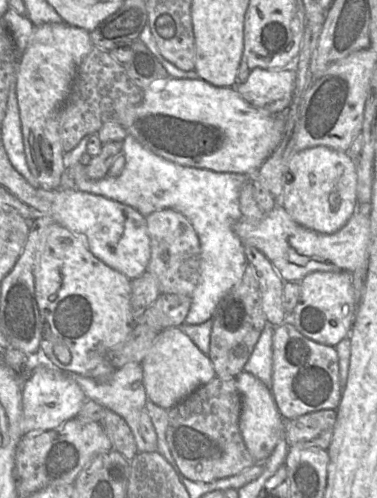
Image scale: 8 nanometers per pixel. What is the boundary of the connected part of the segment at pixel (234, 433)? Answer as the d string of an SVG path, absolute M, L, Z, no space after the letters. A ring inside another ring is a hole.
M213 378L168 410L166 438L180 472L194 482L212 482L256 464L243 442L239 419L242 397L236 378Z

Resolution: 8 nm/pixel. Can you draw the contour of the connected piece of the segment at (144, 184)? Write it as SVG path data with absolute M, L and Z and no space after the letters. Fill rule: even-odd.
M129 133L123 141L122 154L125 166L120 175L106 175L93 180L87 176L85 166L78 162L67 167L72 183L81 191L129 205L145 217L153 212L172 209L190 221L199 238L201 259L199 279L184 323L202 324L213 317L218 303L241 281L245 272L248 262L244 245L233 226L242 219L240 191L246 183L252 182L253 175L214 172L176 164L145 148Z

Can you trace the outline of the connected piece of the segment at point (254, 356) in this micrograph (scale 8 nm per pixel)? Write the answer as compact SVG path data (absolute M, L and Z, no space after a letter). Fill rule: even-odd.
M267 324L244 366L244 371L257 377L270 390L273 372L273 332L274 327Z

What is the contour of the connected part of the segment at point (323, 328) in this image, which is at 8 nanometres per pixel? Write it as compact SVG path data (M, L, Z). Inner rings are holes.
M316 271L306 275L299 285L299 300L288 320L308 339L335 347L350 335L355 320L356 303L351 273Z

